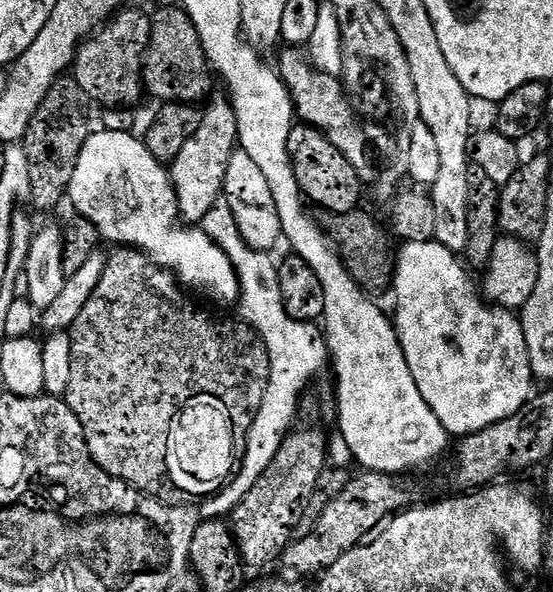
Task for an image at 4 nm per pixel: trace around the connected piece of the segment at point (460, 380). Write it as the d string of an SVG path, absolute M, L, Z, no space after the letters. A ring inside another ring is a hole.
M433 240L428 243L405 243L401 248L402 254L399 252L396 257L396 272L392 282L392 293L398 296L398 310L392 313L392 320L404 349L404 359L408 361L408 371L412 371L412 379L416 379L416 387L420 387L420 395L424 395L424 403L428 403L428 407L432 407L436 419L440 419L440 423L446 428L446 432L458 439L466 437L470 433L484 431L512 415L523 412L527 408L528 402L526 400L529 399L530 392L532 392L531 397L535 392L536 378L530 366L528 343L524 339L521 320L511 310L499 309L483 300L475 282L473 285L470 282L469 275L466 274L467 266L459 260L456 254L448 251L448 247L444 247L438 241Z

